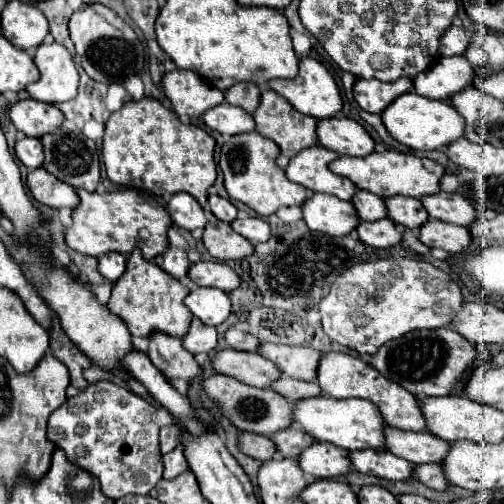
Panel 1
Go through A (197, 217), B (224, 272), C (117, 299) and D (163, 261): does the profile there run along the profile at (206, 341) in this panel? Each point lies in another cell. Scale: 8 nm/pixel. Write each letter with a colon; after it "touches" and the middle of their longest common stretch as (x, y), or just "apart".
A: apart
B: apart
C: touches (188, 329)
D: apart

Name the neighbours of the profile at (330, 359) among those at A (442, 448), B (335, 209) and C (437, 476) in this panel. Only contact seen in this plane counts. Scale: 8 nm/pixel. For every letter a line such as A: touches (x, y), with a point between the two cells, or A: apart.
A: touches (406, 429)
B: apart
C: apart

